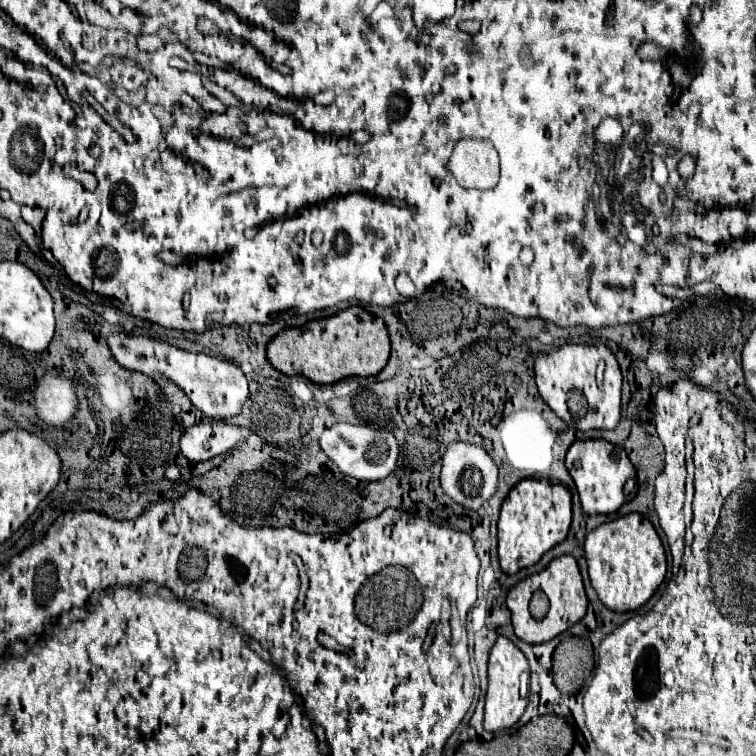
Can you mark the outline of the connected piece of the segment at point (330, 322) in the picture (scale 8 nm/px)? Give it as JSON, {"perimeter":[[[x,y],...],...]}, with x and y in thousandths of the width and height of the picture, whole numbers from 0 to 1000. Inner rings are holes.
{"perimeter":[[[460,406],[439,419],[376,435],[354,456],[360,485],[376,496],[402,496],[415,507],[444,507],[466,496],[497,496],[513,480],[513,472],[516,446],[508,425],[479,406]]]}

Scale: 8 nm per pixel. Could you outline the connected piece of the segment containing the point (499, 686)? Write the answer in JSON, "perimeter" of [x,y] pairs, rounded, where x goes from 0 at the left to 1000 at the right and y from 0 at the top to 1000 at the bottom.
{"perimeter":[[[659,843],[656,853],[648,861],[648,874],[646,874],[646,914],[643,914],[643,938],[640,938],[643,967],[653,970],[653,967],[675,964],[690,948],[698,927],[688,925],[685,909],[688,909],[688,896],[698,888],[701,885],[693,864],[672,843]]]}

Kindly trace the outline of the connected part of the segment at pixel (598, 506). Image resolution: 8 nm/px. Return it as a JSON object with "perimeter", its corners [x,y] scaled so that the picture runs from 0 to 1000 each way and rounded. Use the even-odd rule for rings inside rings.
{"perimeter":[[[799,581],[759,583],[749,602],[749,618],[765,644],[770,673],[778,681],[812,679],[820,673],[820,668],[836,663],[841,655],[841,620],[820,589]]]}

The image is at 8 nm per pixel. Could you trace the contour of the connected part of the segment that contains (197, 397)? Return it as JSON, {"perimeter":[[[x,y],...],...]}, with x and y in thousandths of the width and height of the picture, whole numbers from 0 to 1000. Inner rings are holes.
{"perimeter":[[[151,440],[140,446],[140,456],[159,485],[169,491],[212,493],[230,504],[249,522],[249,528],[278,554],[302,554],[315,549],[328,525],[328,501],[323,499],[317,485],[304,475],[241,464],[222,454],[169,440]]]}

